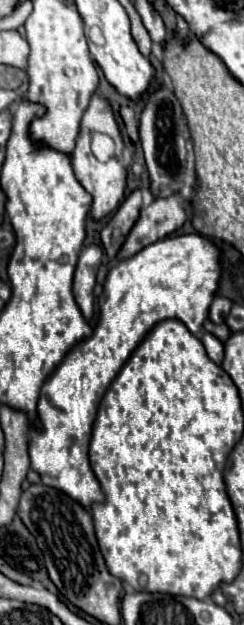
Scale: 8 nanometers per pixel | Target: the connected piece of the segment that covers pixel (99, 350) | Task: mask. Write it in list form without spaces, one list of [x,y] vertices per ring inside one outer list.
[[[181,235],[165,237],[125,261],[119,259],[111,267],[103,293],[97,299],[99,323],[93,335],[77,343],[63,357],[61,365],[49,375],[37,401],[39,423],[29,429],[29,459],[31,469],[39,473],[45,485],[65,491],[87,509],[105,499],[87,457],[97,403],[125,361],[129,361],[133,349],[137,349],[155,325],[177,319],[183,321],[193,335],[201,331],[221,275],[219,255],[221,251],[209,239],[201,235]]]

